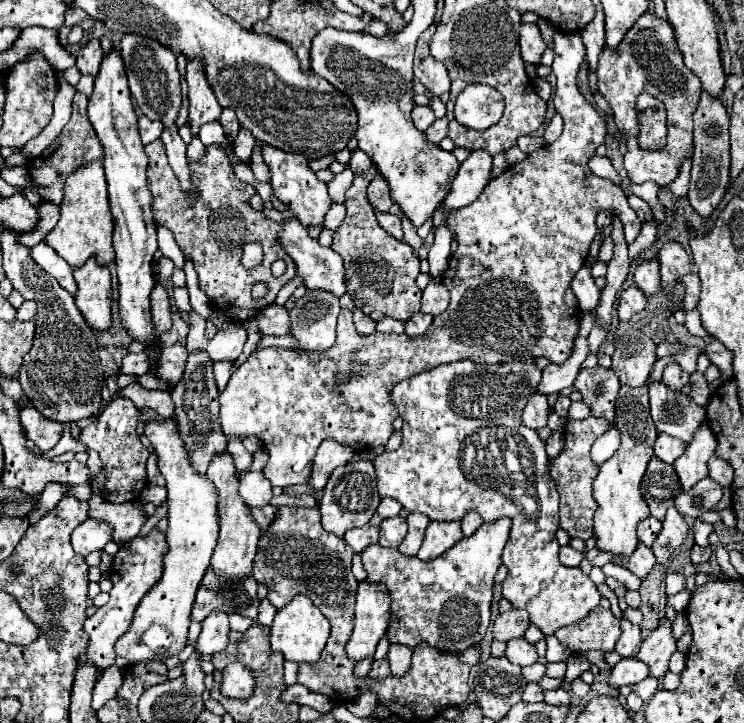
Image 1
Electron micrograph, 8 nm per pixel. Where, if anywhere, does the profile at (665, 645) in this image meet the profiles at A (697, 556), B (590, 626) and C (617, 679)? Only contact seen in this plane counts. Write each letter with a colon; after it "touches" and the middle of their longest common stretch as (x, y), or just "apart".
A: apart
B: apart
C: touches (644, 662)

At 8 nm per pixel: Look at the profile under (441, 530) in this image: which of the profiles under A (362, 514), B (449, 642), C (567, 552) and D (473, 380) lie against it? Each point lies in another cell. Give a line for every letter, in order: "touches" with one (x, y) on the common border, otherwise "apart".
A: apart
B: touches (439, 555)
C: apart
D: touches (445, 520)

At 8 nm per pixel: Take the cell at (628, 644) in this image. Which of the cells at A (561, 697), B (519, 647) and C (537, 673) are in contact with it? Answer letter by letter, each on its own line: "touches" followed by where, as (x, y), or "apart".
A: apart
B: apart
C: apart

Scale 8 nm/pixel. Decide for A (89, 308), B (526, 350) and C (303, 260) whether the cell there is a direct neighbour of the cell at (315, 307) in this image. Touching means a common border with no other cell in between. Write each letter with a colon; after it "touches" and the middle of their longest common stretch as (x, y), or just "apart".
A: apart
B: touches (332, 344)
C: touches (324, 290)

